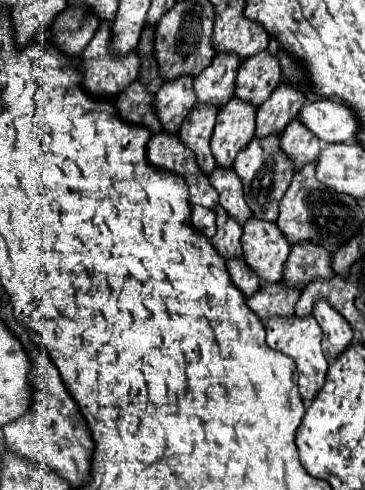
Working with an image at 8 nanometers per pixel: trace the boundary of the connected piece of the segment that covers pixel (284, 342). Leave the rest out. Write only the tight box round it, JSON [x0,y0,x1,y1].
[265,315,327,401]

